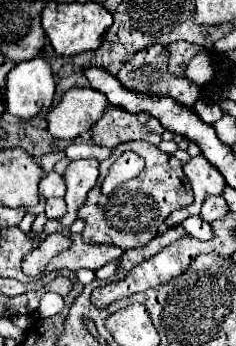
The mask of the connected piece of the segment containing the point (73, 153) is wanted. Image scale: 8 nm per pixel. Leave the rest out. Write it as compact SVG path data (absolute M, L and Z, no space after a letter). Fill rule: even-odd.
M73 143L65 149L66 157L70 161L79 159L96 159L103 161L111 156L114 149L86 143Z

